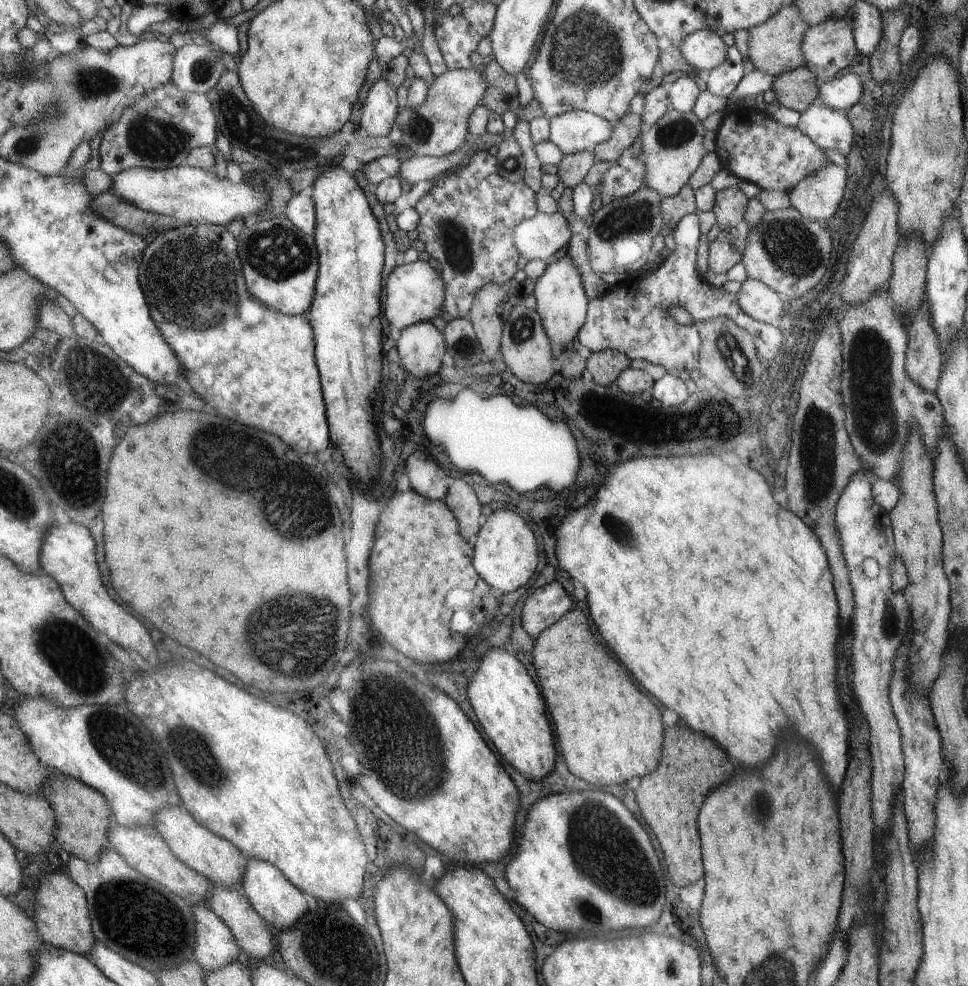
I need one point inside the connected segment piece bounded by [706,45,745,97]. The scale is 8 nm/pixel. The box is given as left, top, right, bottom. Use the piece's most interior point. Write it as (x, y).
(722, 79)

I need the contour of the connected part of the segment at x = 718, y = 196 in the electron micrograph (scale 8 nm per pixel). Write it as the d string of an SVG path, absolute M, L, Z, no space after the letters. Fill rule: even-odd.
M725 188L715 191L712 212L719 230L734 227L744 218L748 198L739 188Z

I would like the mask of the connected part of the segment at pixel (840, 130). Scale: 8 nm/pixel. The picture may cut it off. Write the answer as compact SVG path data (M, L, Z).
M810 104L799 113L797 128L819 148L837 150L845 156L853 146L853 128L843 116L843 111L833 110L823 104Z

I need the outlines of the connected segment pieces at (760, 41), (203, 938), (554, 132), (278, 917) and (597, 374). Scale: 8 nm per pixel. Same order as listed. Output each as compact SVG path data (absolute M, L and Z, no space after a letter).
M793 3L781 7L764 23L747 29L747 58L749 58L749 62L753 64L755 70L775 77L788 70L804 66L805 58L801 52L801 40L804 39L807 30L808 25Z
M190 905L196 920L196 946L193 947L193 959L202 969L217 970L223 964L229 964L242 958L236 937L229 927L215 916L207 906Z
M572 110L553 116L549 121L549 138L562 154L592 151L609 138L613 124L587 111Z
M245 858L248 863L245 864L245 878L241 880L241 889L249 904L252 904L257 914L265 922L269 922L269 926L275 930L280 931L282 928L293 926L301 918L301 914L307 910L303 894L285 878L280 869L272 864L255 860L255 858Z
M605 349L592 352L586 359L586 368L592 379L601 386L614 382L620 372L629 366L629 358L622 352Z

